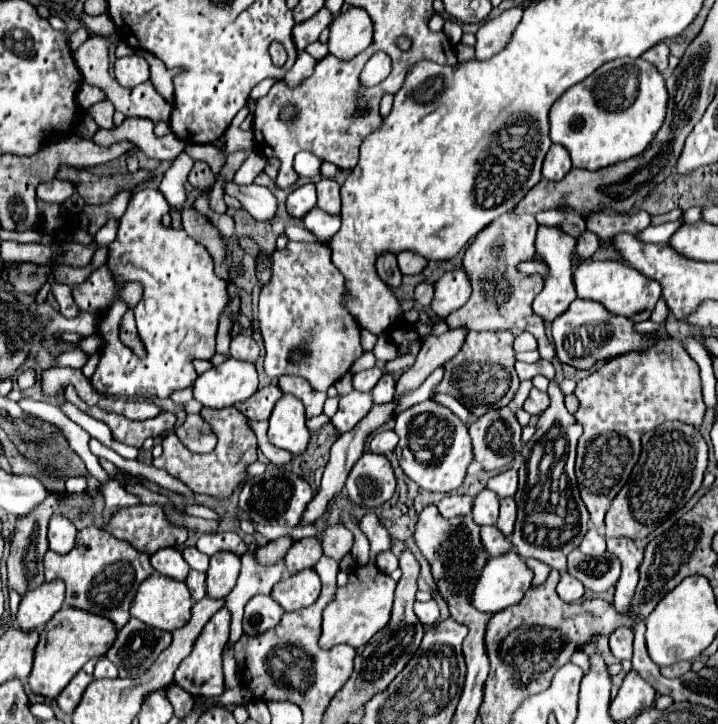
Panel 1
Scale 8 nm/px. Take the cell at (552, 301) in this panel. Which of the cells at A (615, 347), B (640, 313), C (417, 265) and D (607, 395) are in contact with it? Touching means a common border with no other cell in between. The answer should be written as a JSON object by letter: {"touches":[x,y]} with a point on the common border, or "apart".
{"A":{"touches":[564,310]},"B":{"touches":[574,285]},"C":"apart","D":"apart"}

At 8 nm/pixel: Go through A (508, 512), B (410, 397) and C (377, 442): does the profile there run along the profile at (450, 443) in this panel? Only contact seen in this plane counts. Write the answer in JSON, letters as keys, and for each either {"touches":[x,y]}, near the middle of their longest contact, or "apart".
{"A":"apart","B":{"touches":[412,406]},"C":{"touches":[398,439]}}

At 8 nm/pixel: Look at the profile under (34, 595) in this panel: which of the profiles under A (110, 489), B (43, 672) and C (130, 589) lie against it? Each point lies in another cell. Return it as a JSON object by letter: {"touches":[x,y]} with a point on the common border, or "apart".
{"A":"apart","B":{"touches":[51,617]},"C":{"touches":[64,586]}}

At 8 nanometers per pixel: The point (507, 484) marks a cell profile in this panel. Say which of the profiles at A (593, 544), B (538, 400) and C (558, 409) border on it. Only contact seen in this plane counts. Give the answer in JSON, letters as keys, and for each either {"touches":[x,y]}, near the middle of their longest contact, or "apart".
{"A":"apart","B":"apart","C":{"touches":[518,482]}}

